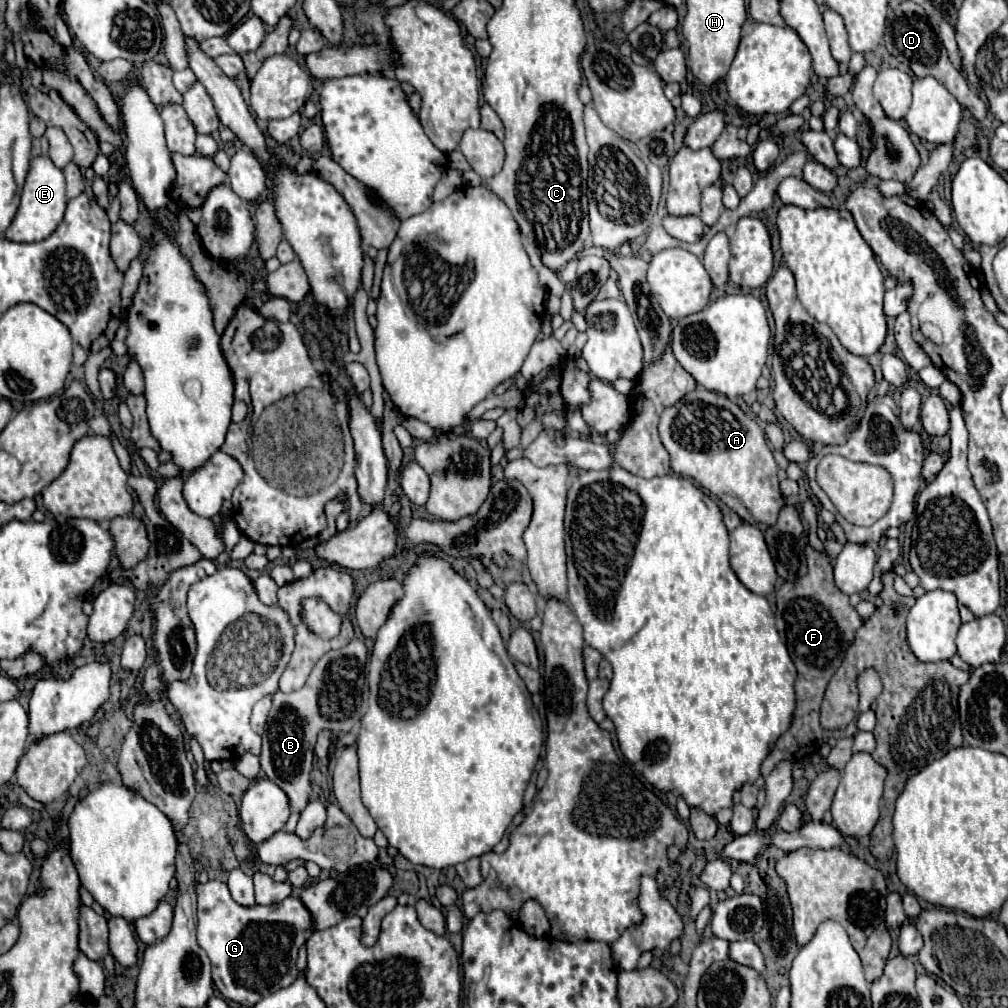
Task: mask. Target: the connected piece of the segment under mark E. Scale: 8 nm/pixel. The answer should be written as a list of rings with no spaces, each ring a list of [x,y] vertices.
[[[34,157],[30,161],[30,171],[26,175],[26,183],[22,189],[22,201],[18,207],[18,213],[12,221],[12,225],[6,231],[6,237],[10,241],[18,243],[34,243],[46,239],[62,221],[66,207],[66,181],[62,171],[52,163],[50,157]]]

